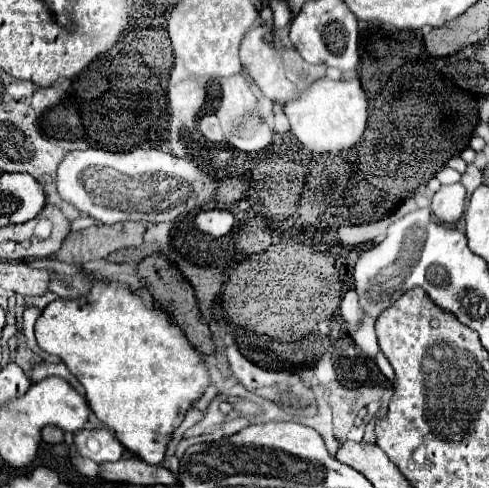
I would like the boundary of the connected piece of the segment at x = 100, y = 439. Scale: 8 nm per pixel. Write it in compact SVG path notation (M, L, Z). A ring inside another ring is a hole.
M83 429L75 433L75 445L79 455L89 457L97 463L117 461L123 455L123 445L107 429Z

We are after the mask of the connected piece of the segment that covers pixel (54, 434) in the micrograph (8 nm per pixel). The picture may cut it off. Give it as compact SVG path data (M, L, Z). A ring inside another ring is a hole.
M45 427L43 441L45 443L63 443L63 431L59 427Z

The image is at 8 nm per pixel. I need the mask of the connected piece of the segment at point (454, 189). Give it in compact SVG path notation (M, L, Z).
M461 183L443 185L433 195L431 209L437 221L445 225L457 225L459 221L463 221L463 213L465 213L465 187Z

